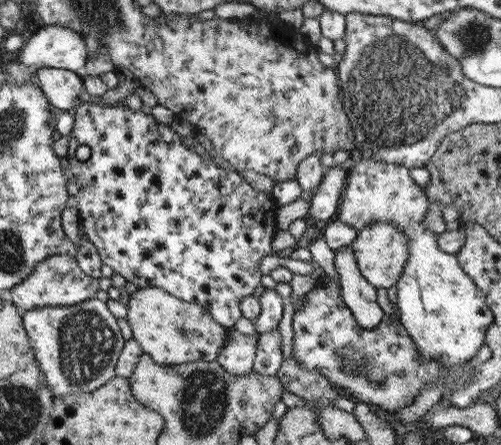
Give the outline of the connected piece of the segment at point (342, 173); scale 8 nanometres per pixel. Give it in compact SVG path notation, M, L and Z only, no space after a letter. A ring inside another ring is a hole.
M334 167L325 171L319 185L313 192L307 195L309 211L307 216L315 220L327 220L338 213L339 197L347 178L346 167L339 169Z

